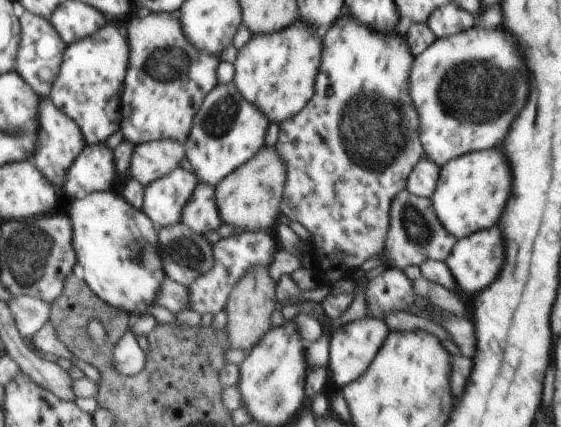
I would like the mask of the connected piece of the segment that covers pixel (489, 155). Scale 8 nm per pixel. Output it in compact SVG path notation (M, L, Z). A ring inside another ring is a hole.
M503 148L470 152L447 161L441 167L432 205L443 226L458 239L491 228L499 222L511 194L511 168Z

